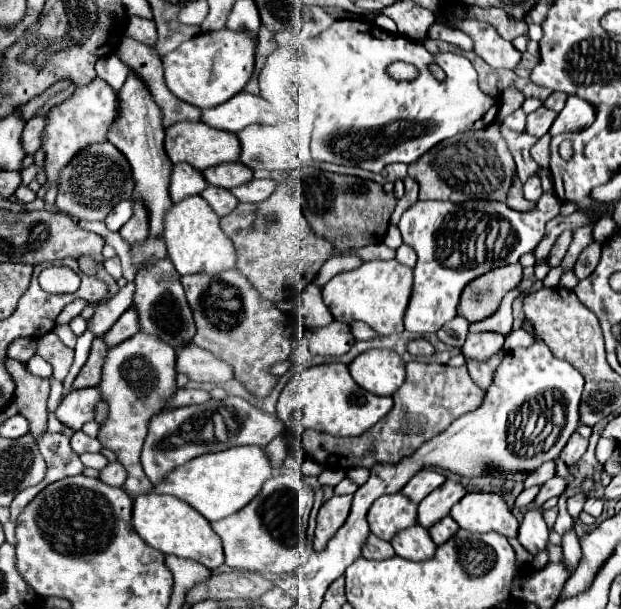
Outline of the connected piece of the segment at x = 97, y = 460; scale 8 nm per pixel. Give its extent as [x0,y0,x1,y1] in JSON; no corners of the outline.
[81,453,107,469]

